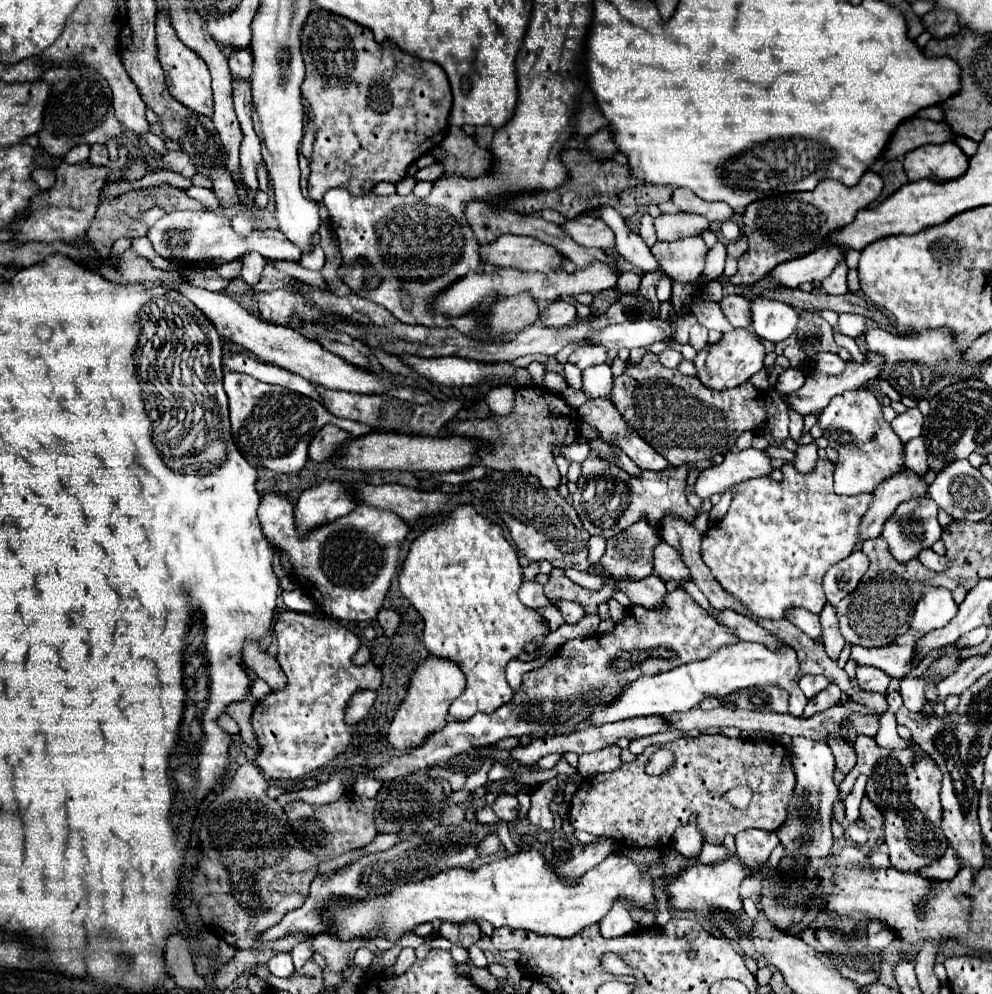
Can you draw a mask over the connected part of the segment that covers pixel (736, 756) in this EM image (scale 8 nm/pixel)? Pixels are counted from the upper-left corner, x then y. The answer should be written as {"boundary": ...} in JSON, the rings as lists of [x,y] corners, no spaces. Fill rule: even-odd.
{"boundary":[[[697,735],[697,737],[681,737],[667,745],[651,745],[647,747],[639,759],[633,763],[623,763],[621,769],[613,773],[599,773],[587,779],[587,787],[581,785],[569,803],[569,821],[577,831],[589,831],[593,835],[611,837],[627,847],[639,849],[665,849],[669,847],[675,831],[687,823],[687,817],[693,813],[697,819],[697,829],[703,833],[705,841],[721,845],[725,835],[737,835],[745,829],[757,827],[765,831],[775,831],[787,817],[787,801],[791,799],[791,789],[795,785],[795,773],[791,773],[791,757],[781,747],[775,745],[775,739],[753,741],[753,739],[729,739],[725,735]],[[657,749],[669,749],[675,755],[675,763],[661,775],[647,775],[645,765]],[[737,785],[749,785],[753,789],[753,799],[747,809],[735,809],[723,799],[723,793]]]}

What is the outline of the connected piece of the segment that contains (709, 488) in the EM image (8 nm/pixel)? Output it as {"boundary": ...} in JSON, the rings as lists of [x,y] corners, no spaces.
{"boundary":[[[745,449],[739,453],[727,453],[721,465],[703,469],[695,481],[695,493],[707,499],[713,493],[725,493],[731,485],[753,477],[765,477],[773,471],[771,457],[761,449]]]}

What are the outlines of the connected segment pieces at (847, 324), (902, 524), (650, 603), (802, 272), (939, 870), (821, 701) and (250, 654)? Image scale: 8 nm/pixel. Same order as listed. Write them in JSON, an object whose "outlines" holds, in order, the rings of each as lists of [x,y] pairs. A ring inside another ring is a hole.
{"outlines":[[[[843,313],[843,315],[839,315],[837,329],[839,329],[839,333],[843,333],[843,335],[849,335],[849,337],[857,339],[857,337],[861,337],[861,335],[863,335],[863,331],[865,331],[865,323],[867,323],[867,321],[869,321],[869,319],[867,319],[865,315],[851,315],[851,313]]],[[[917,497],[913,501],[903,501],[895,513],[885,521],[883,525],[883,533],[881,539],[885,539],[885,543],[889,545],[891,555],[899,561],[899,563],[907,563],[911,559],[915,559],[923,549],[929,549],[935,541],[941,539],[941,525],[937,521],[937,505],[931,497]]],[[[651,575],[641,581],[619,581],[619,589],[627,593],[631,603],[641,605],[645,609],[659,609],[667,597],[665,581]]],[[[819,247],[803,257],[785,261],[769,271],[769,279],[781,287],[799,287],[805,281],[823,281],[839,261],[843,261],[845,249],[841,247]]],[[[947,849],[947,853],[941,857],[941,861],[935,861],[923,869],[919,869],[917,873],[921,877],[925,877],[927,881],[933,883],[941,883],[941,881],[951,881],[959,871],[959,861],[955,861],[955,853],[951,853],[951,849]]],[[[831,683],[831,685],[827,687],[827,691],[817,693],[815,697],[811,697],[811,699],[809,699],[809,703],[807,703],[807,707],[805,707],[803,717],[811,717],[811,715],[815,715],[815,713],[821,713],[821,711],[825,711],[825,709],[829,709],[829,707],[837,705],[837,703],[839,703],[839,699],[841,699],[841,691],[839,691],[839,687],[837,687],[837,685],[833,685],[833,683]]],[[[245,641],[243,661],[255,675],[259,675],[263,681],[267,681],[267,685],[271,689],[281,689],[285,685],[287,679],[285,679],[283,669],[279,667],[277,657],[265,653],[257,641]]]]}

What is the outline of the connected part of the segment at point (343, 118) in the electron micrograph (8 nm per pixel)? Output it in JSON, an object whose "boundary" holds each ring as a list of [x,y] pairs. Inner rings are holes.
{"boundary":[[[323,9],[309,13],[301,41],[303,47],[315,49],[315,69],[307,69],[301,85],[301,93],[309,103],[311,121],[315,127],[309,175],[309,197],[313,201],[321,201],[323,193],[331,187],[345,187],[351,191],[351,195],[363,195],[379,181],[397,183],[403,179],[405,169],[413,161],[425,153],[433,153],[441,145],[443,137],[447,135],[445,129],[449,127],[453,105],[449,79],[441,65],[423,61],[399,49],[399,45],[391,41],[377,43],[367,27]]]}

